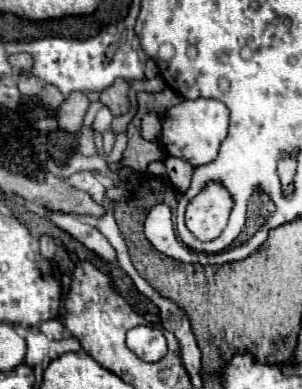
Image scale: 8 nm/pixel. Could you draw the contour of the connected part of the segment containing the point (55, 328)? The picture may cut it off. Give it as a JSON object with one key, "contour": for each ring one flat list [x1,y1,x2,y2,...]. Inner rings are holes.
{"contour":[[46,321,42,323,40,331,50,337,50,339,62,339,62,331,64,331,64,325,60,321]]}

